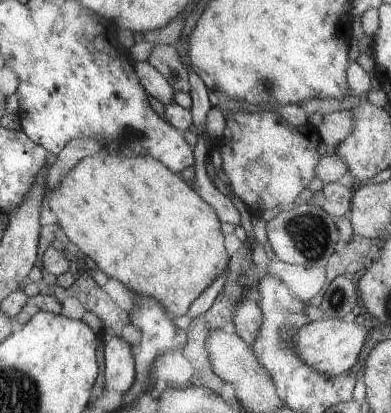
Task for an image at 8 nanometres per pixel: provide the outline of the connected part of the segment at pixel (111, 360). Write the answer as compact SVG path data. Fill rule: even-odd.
M113 336L104 345L105 387L121 395L129 391L136 381L136 363L130 341Z

